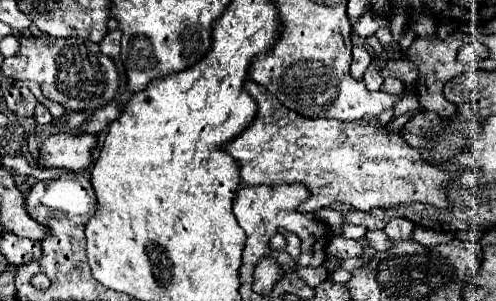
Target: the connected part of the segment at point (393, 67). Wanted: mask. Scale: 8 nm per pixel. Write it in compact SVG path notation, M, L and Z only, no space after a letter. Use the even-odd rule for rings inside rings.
M397 59L397 61L389 61L381 75L383 77L397 77L405 85L411 85L417 79L417 67L407 59Z

